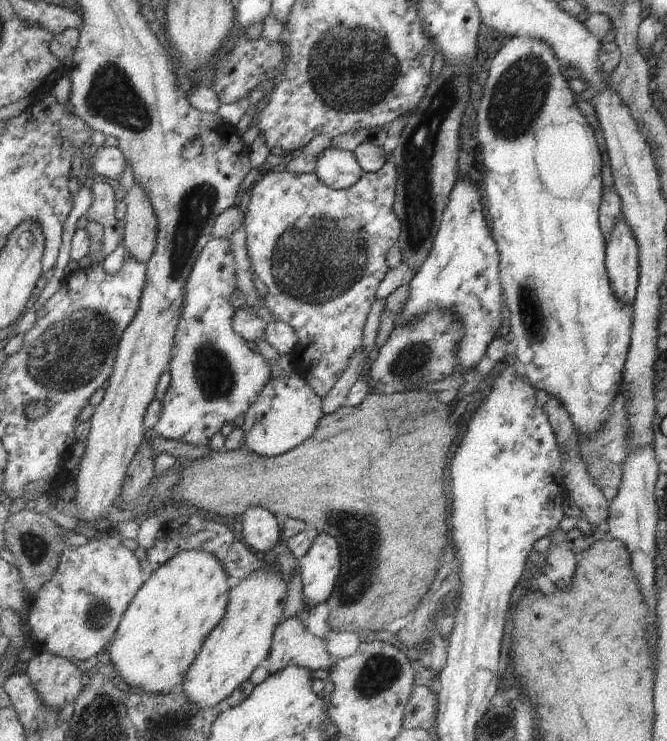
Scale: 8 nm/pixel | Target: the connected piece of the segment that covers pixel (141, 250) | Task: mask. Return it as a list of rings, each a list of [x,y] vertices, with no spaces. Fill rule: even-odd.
[[[138,182],[128,191],[124,198],[128,209],[124,223],[127,226],[125,232],[126,248],[130,257],[138,259],[140,262],[148,264],[155,256],[159,241],[159,218],[153,205],[151,196],[148,196],[146,189]]]

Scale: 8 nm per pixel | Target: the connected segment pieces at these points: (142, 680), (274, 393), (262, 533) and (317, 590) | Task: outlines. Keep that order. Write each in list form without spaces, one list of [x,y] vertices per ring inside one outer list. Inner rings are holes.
[[[184,551],[161,566],[140,590],[123,618],[111,645],[111,674],[118,674],[130,687],[142,688],[143,692],[152,694],[172,693],[176,686],[183,685],[192,665],[203,652],[208,637],[227,617],[234,582],[222,561],[206,551]]]
[[[299,372],[273,378],[245,417],[245,442],[252,453],[279,457],[312,438],[325,418],[324,400]]]
[[[260,505],[251,506],[243,514],[245,542],[259,554],[271,558],[274,548],[285,539],[277,516]]]
[[[326,532],[320,533],[312,550],[299,562],[310,608],[328,602],[342,574],[342,550],[338,539]]]

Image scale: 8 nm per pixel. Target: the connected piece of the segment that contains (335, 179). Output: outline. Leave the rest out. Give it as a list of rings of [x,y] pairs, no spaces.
[[[332,148],[319,155],[316,173],[332,188],[349,189],[362,180],[365,170],[355,152]]]

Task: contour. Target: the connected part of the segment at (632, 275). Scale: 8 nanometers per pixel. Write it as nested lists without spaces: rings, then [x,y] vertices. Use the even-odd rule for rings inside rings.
[[[622,215],[606,244],[605,265],[612,290],[621,303],[632,305],[639,283],[639,252],[636,239]]]

